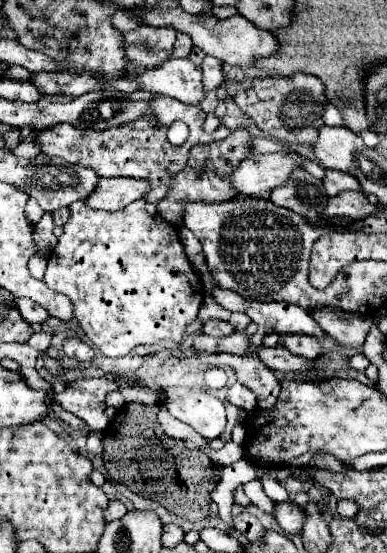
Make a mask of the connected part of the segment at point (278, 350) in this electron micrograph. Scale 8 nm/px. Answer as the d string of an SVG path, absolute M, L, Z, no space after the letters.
M259 347L255 353L269 369L273 371L283 371L283 373L303 373L311 367L313 361L307 361L303 357L291 355L287 349L283 347Z

